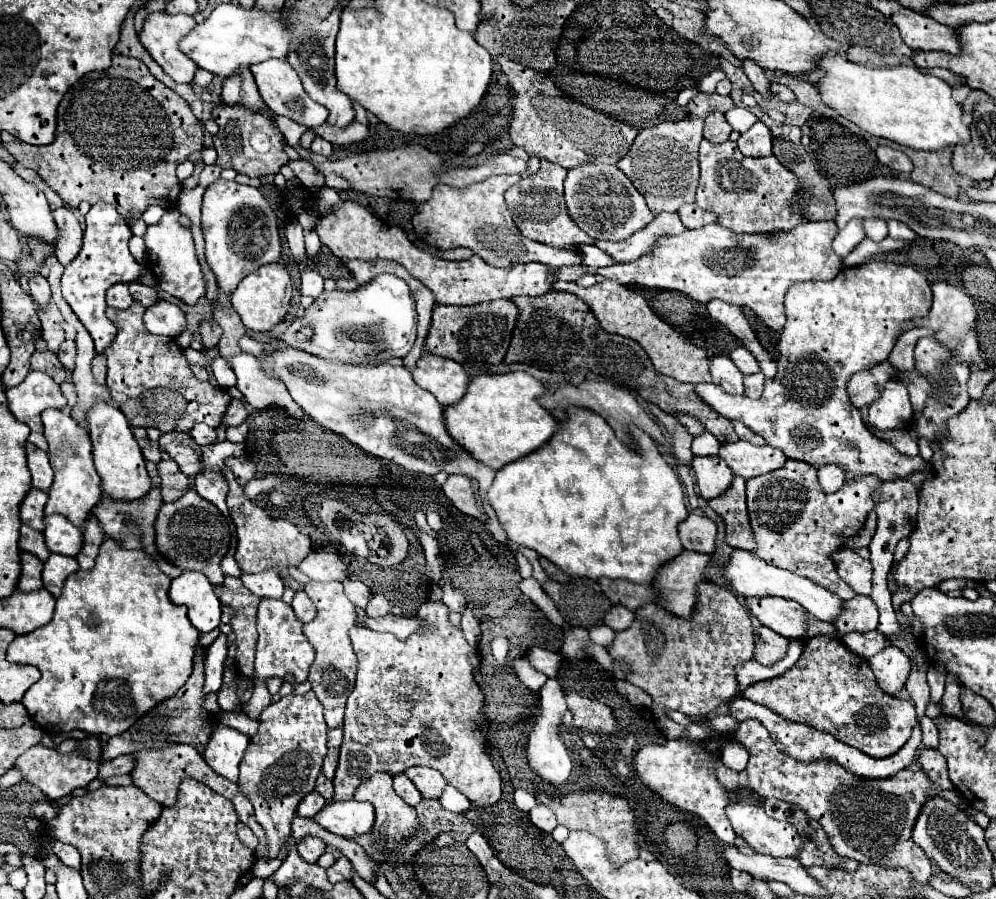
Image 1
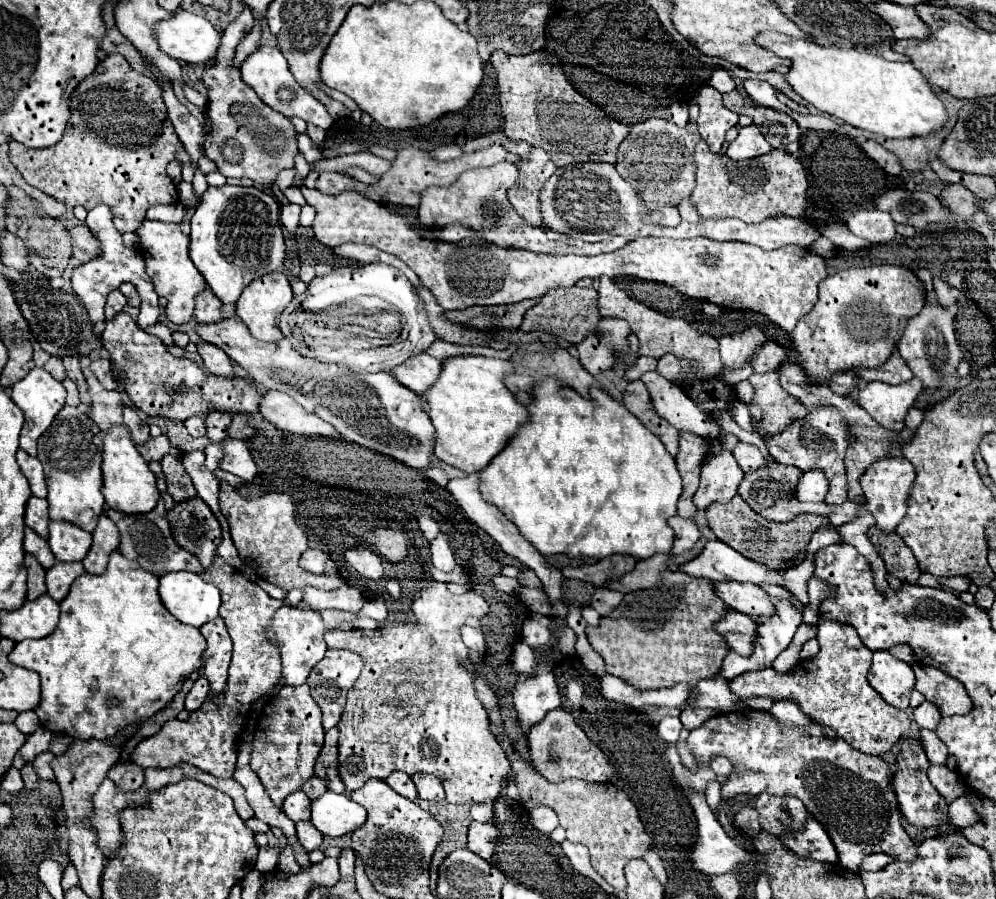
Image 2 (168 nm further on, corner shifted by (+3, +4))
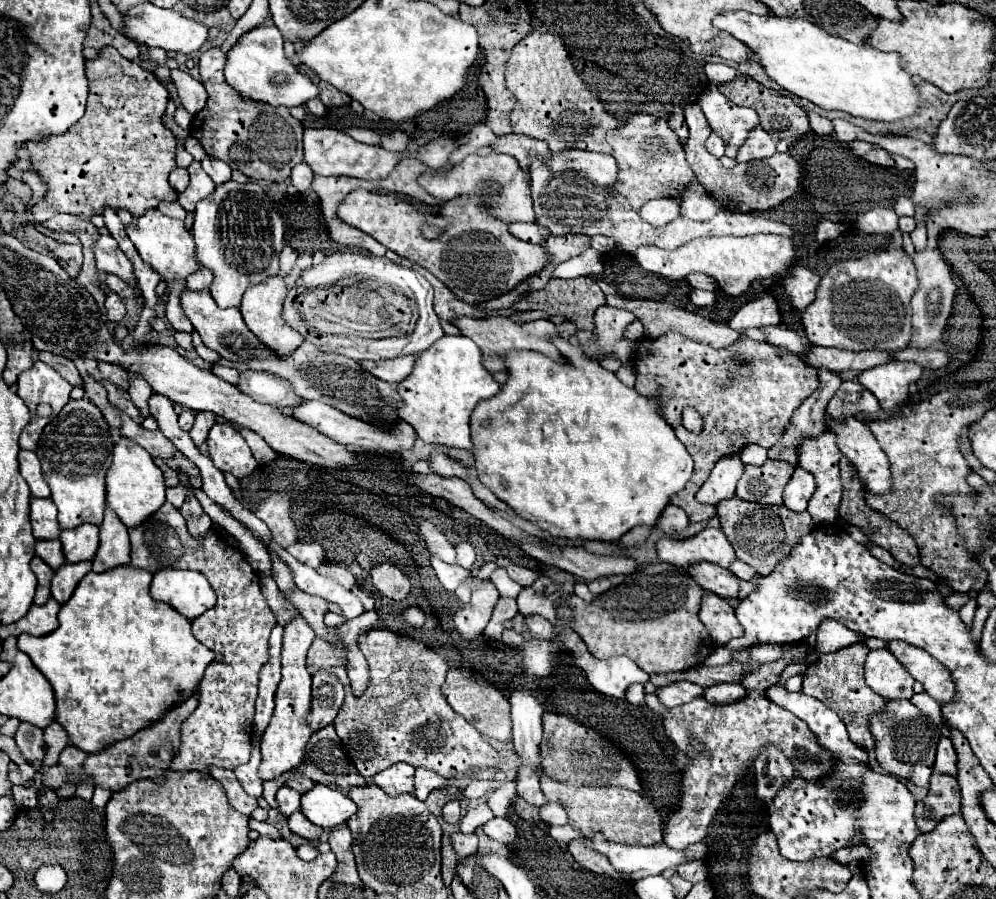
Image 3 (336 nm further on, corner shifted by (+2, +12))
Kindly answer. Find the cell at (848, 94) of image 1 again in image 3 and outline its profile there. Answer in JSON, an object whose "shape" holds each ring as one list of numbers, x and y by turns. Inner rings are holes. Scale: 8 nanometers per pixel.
{"shape":[[740,10,716,16,714,26,750,46,760,56,766,74,784,90,820,108,842,110,858,118,880,122,896,122,914,116,920,108,920,92,912,76,902,68,902,58,896,52,858,46,798,18,756,16]]}

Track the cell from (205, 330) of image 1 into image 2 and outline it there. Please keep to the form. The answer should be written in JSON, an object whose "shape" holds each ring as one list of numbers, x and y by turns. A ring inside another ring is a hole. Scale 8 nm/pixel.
{"shape":[[211,288,201,290,195,296,195,318,197,322,217,322,221,320,221,300,211,292]]}

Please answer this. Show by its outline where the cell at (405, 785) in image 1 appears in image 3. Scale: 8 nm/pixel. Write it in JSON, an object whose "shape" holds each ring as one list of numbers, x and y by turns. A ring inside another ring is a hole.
{"shape":[[396,764,396,766,390,766,382,772,378,772,374,778,372,778,374,784,378,784,384,792,392,794,392,796,398,796,398,794,404,794,404,792,414,792,414,768,410,764]]}

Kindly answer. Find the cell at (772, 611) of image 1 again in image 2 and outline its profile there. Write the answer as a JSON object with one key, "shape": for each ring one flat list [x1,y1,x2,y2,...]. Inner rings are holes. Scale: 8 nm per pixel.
{"shape":[[715,582,715,594,735,612,747,614,751,618,769,616,773,612,769,604,769,596,755,584,749,582]]}

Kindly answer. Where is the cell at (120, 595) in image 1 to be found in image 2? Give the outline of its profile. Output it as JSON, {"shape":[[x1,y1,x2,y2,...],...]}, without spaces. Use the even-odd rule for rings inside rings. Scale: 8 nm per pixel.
{"shape":[[113,552,101,576,83,574,73,582,71,592,59,604,61,616,53,634,15,644,9,660,41,676,41,704,35,714,47,730,81,740,107,740,165,708,181,692,183,682,203,668,205,638,197,628,181,624,161,606,157,588,157,576,143,570,135,560,127,560,121,552]]}

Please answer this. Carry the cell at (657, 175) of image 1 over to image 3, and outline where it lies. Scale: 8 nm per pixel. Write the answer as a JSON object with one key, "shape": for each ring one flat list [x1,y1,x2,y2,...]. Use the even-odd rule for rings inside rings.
{"shape":[[636,114,620,128,610,130,606,140,614,148,614,158,620,168,620,176,614,188,628,198,634,210,652,198,678,196,678,192,682,192,694,178,694,172,688,166,684,154,684,146,664,118,656,118,652,114]]}

